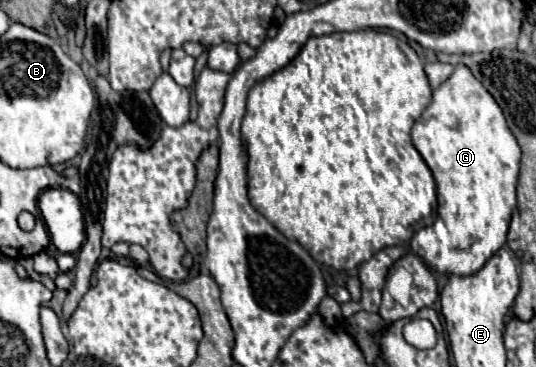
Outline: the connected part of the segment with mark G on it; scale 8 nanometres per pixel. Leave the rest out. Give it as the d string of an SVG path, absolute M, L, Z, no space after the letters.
M456 65L454 73L432 93L430 105L418 117L412 127L412 143L430 167L436 179L438 195L438 219L414 233L410 241L410 251L422 257L430 267L440 273L470 275L476 273L500 247L506 243L506 233L510 225L512 211L516 207L516 181L520 165L520 147L508 129L504 113L486 87L466 69L466 65Z

